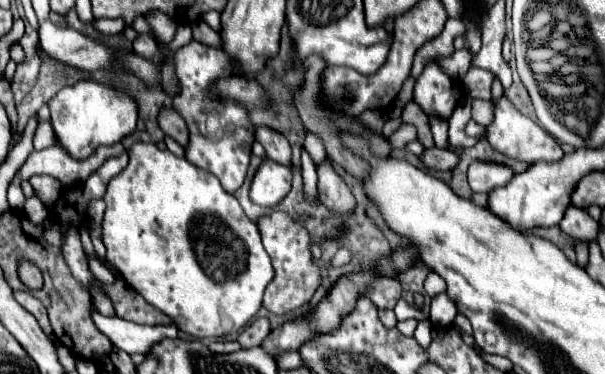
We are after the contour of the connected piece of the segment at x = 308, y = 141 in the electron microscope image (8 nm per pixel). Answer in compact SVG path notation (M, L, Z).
M303 128L303 132L305 132L305 150L311 154L311 158L313 158L313 162L315 164L319 164L323 158L325 158L325 152L323 152L323 140L317 136L317 134L313 134L311 130L307 130L307 128Z

